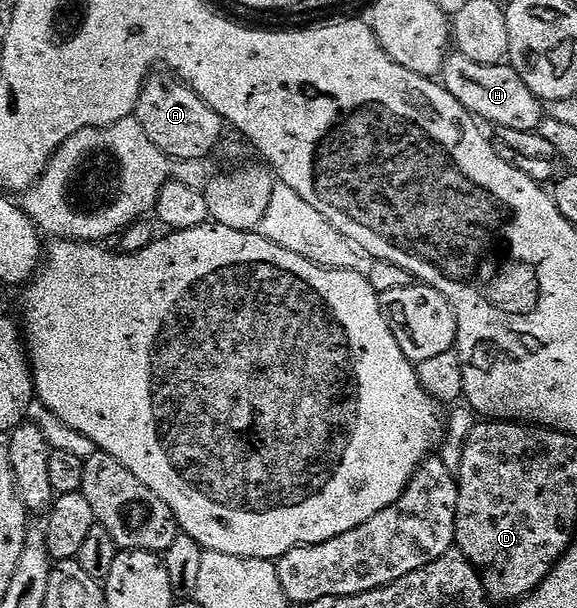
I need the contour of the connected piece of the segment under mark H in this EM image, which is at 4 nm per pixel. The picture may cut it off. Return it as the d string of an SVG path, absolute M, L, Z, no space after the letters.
M457 53L446 56L440 82L468 114L483 124L494 123L495 128L536 131L544 118L544 103L524 85L522 78L509 65L480 65L468 61L468 57Z

